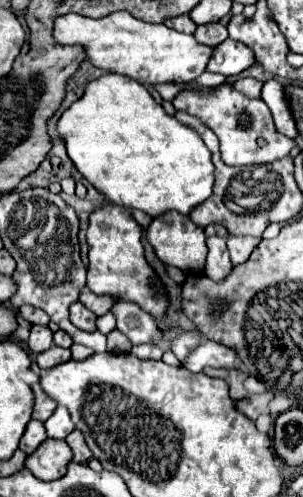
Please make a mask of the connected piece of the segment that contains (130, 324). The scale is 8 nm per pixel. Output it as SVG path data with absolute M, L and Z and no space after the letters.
M118 300L112 308L118 320L118 330L128 336L132 344L144 344L144 342L158 342L162 338L160 328L156 326L156 320L146 314L138 304L134 302L122 302Z

